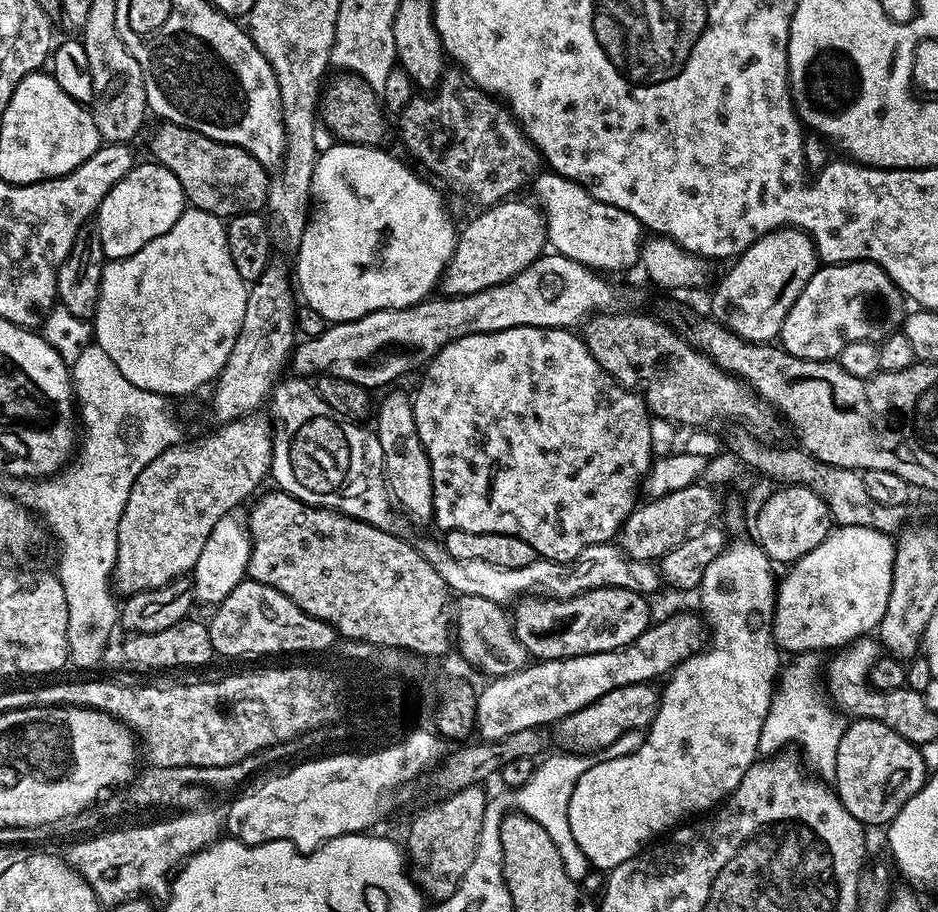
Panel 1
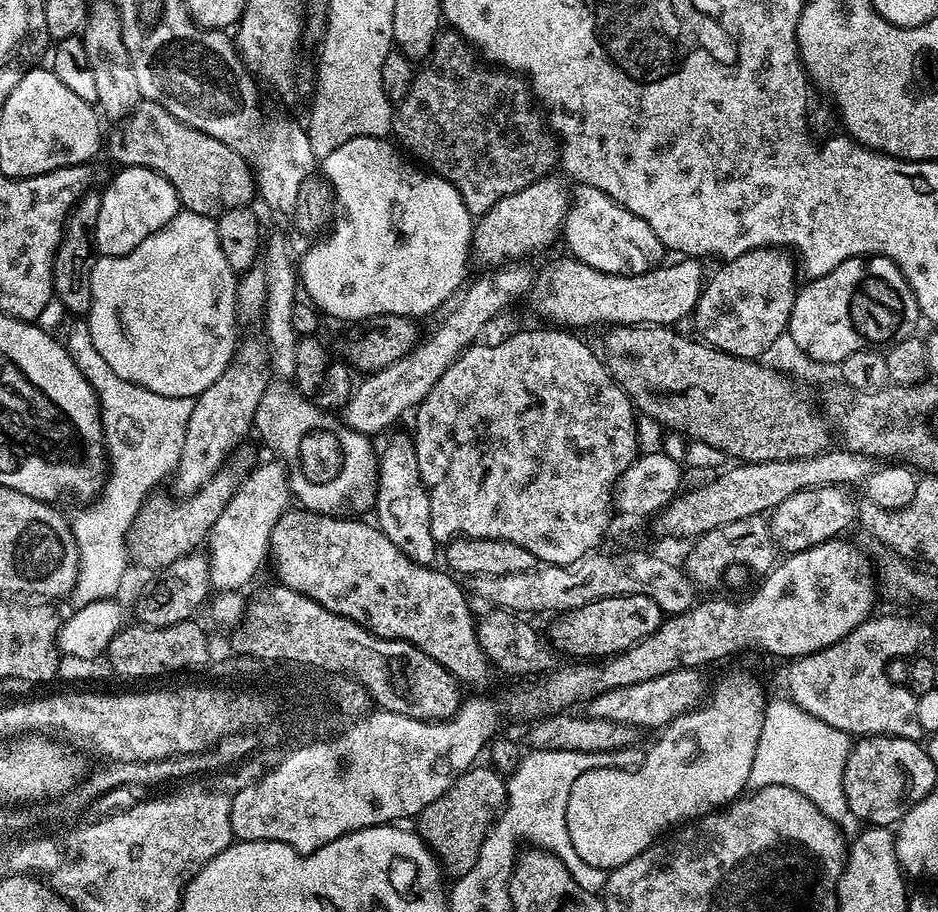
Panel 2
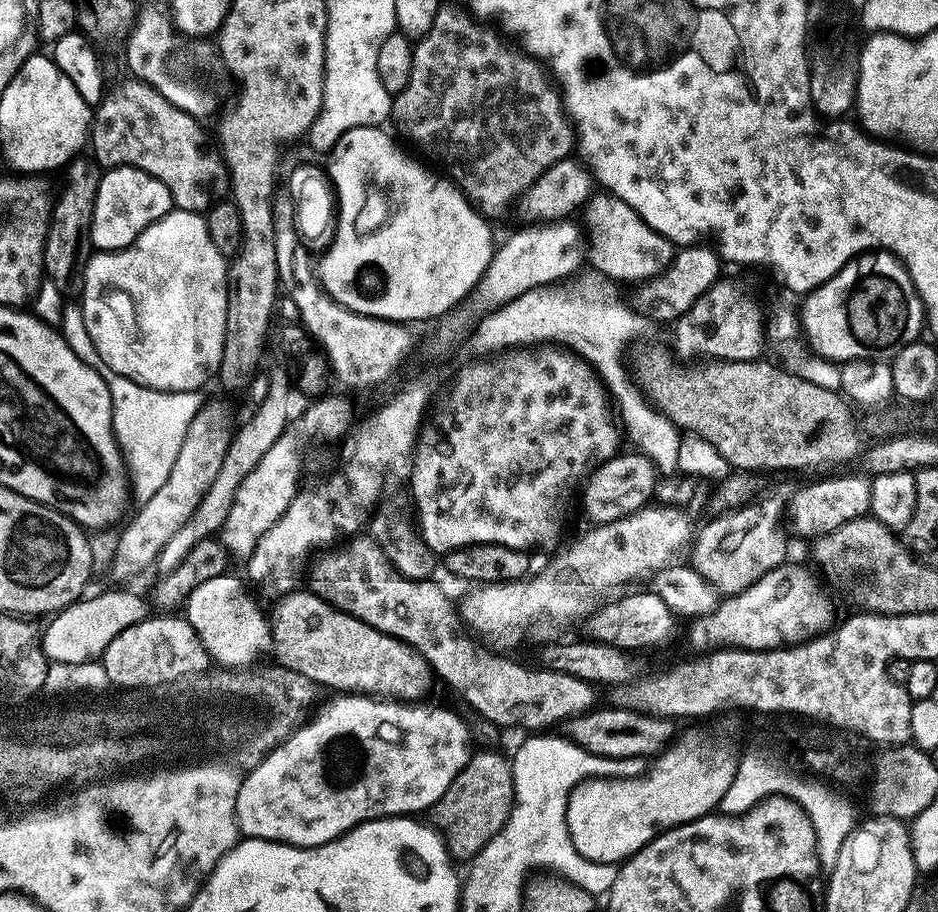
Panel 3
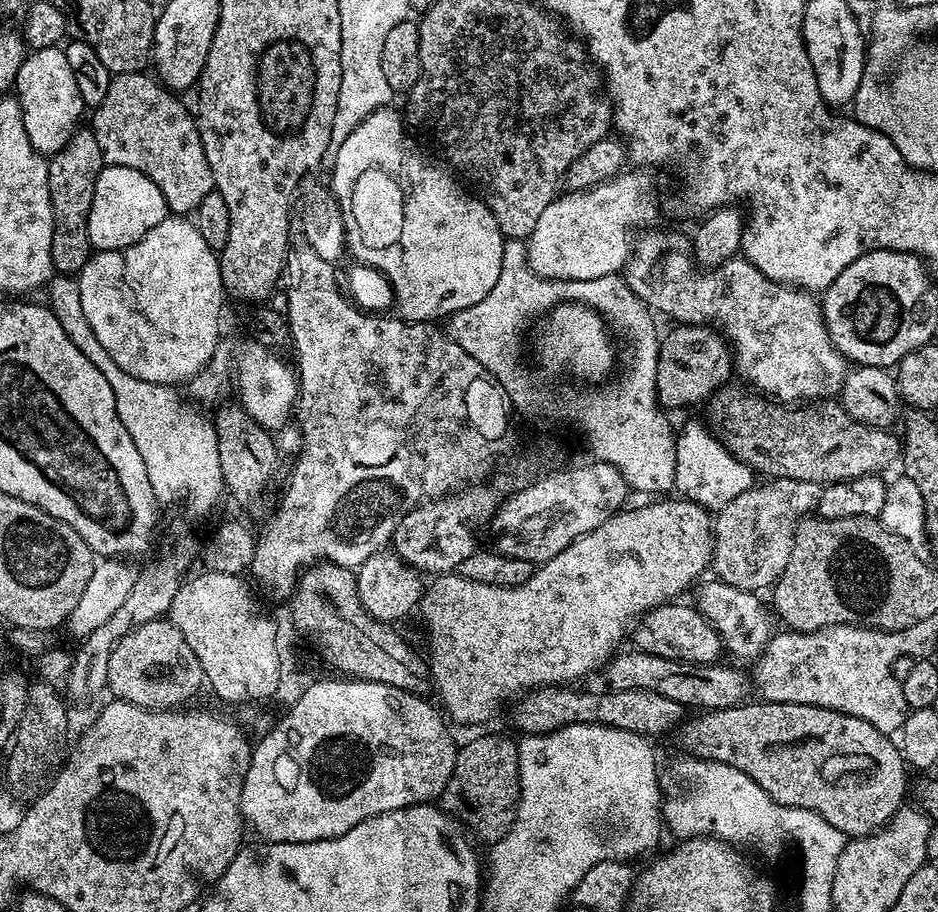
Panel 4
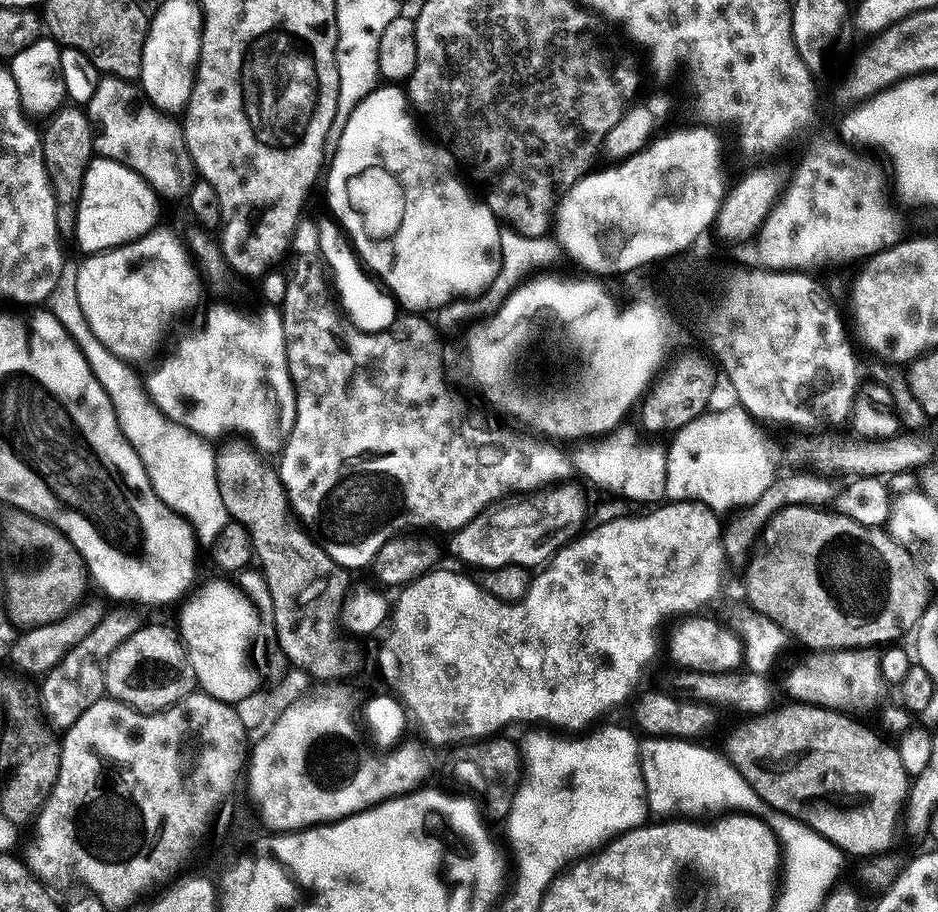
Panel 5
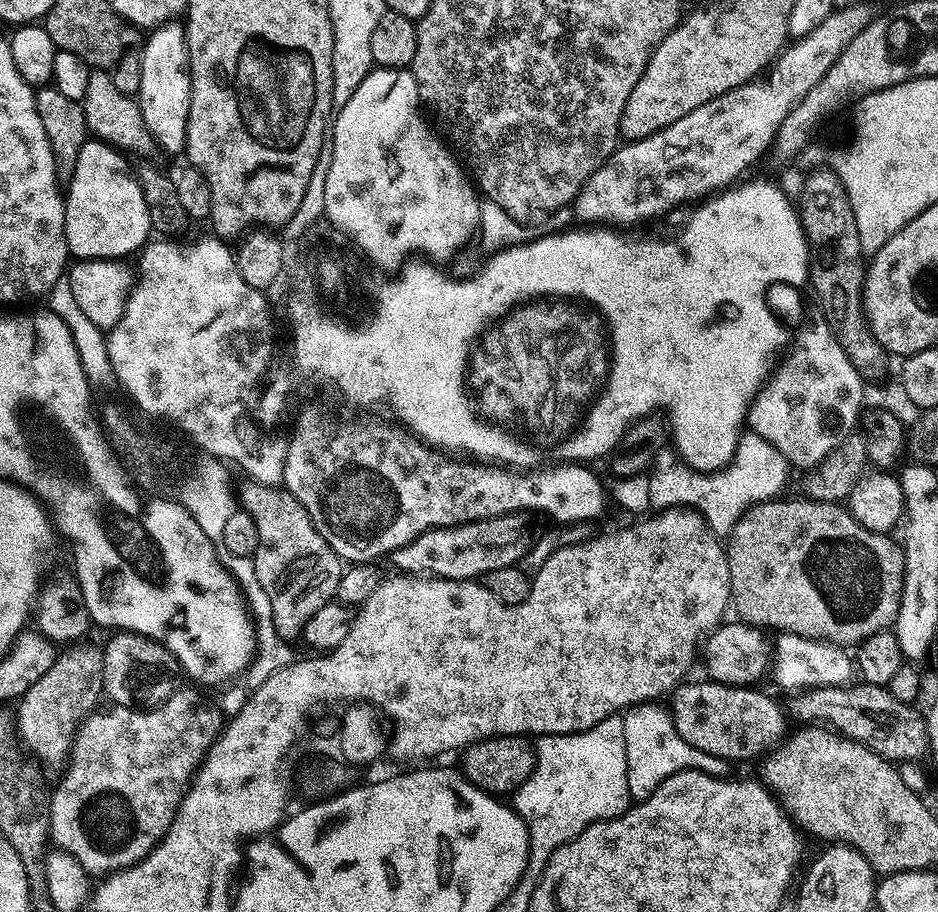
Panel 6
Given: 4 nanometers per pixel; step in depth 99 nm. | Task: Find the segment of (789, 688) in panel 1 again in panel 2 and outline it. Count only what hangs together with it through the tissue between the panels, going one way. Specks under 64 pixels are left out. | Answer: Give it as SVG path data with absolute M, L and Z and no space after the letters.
M787 698L772 699L765 705L762 731L754 752L748 785L751 789L768 785L784 785L798 790L818 806L836 824L841 833L852 836L860 828L860 821L846 802L844 776L846 758L852 745L848 733L814 718Z

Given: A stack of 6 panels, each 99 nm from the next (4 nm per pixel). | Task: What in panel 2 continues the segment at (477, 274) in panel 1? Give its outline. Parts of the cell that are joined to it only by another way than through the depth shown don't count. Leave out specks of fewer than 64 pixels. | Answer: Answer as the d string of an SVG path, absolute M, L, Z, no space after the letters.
M549 174L540 180L535 180L530 186L494 202L491 210L475 221L472 230L471 255L475 263L477 260L480 264L492 264L488 266L504 266L509 262L520 262L528 258L524 256L532 256L558 240L570 203L570 184L567 179L564 180L559 180L556 174Z

